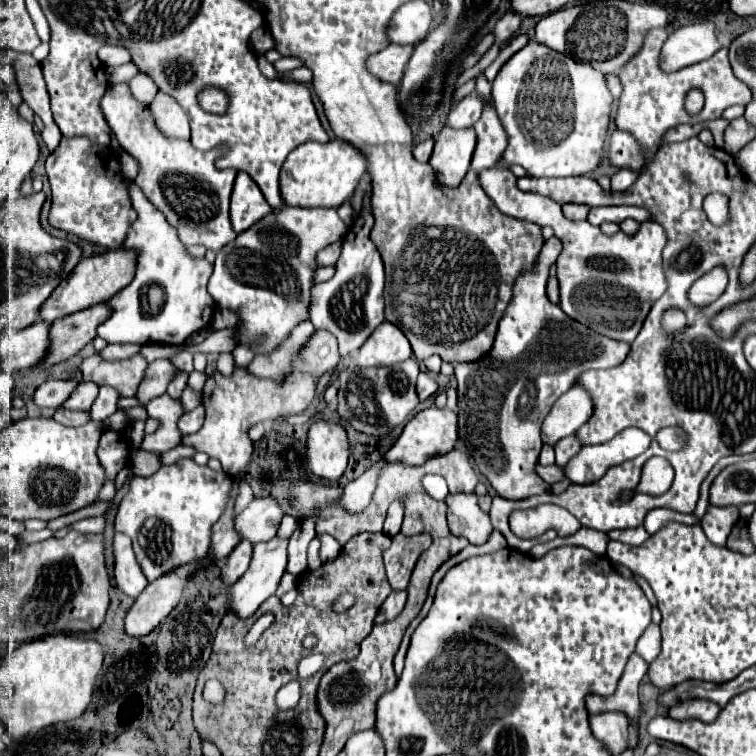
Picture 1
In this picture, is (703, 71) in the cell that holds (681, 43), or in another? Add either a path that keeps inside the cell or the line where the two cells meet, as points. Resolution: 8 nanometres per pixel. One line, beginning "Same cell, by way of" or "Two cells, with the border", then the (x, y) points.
Two cells, with the border (669, 72), (675, 72), (686, 66), (703, 62), (721, 49)

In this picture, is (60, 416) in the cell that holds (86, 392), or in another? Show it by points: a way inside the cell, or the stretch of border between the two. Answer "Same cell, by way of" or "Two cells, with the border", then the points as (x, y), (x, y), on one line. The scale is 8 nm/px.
Two cells, with the border (62, 407), (66, 410), (89, 412)

